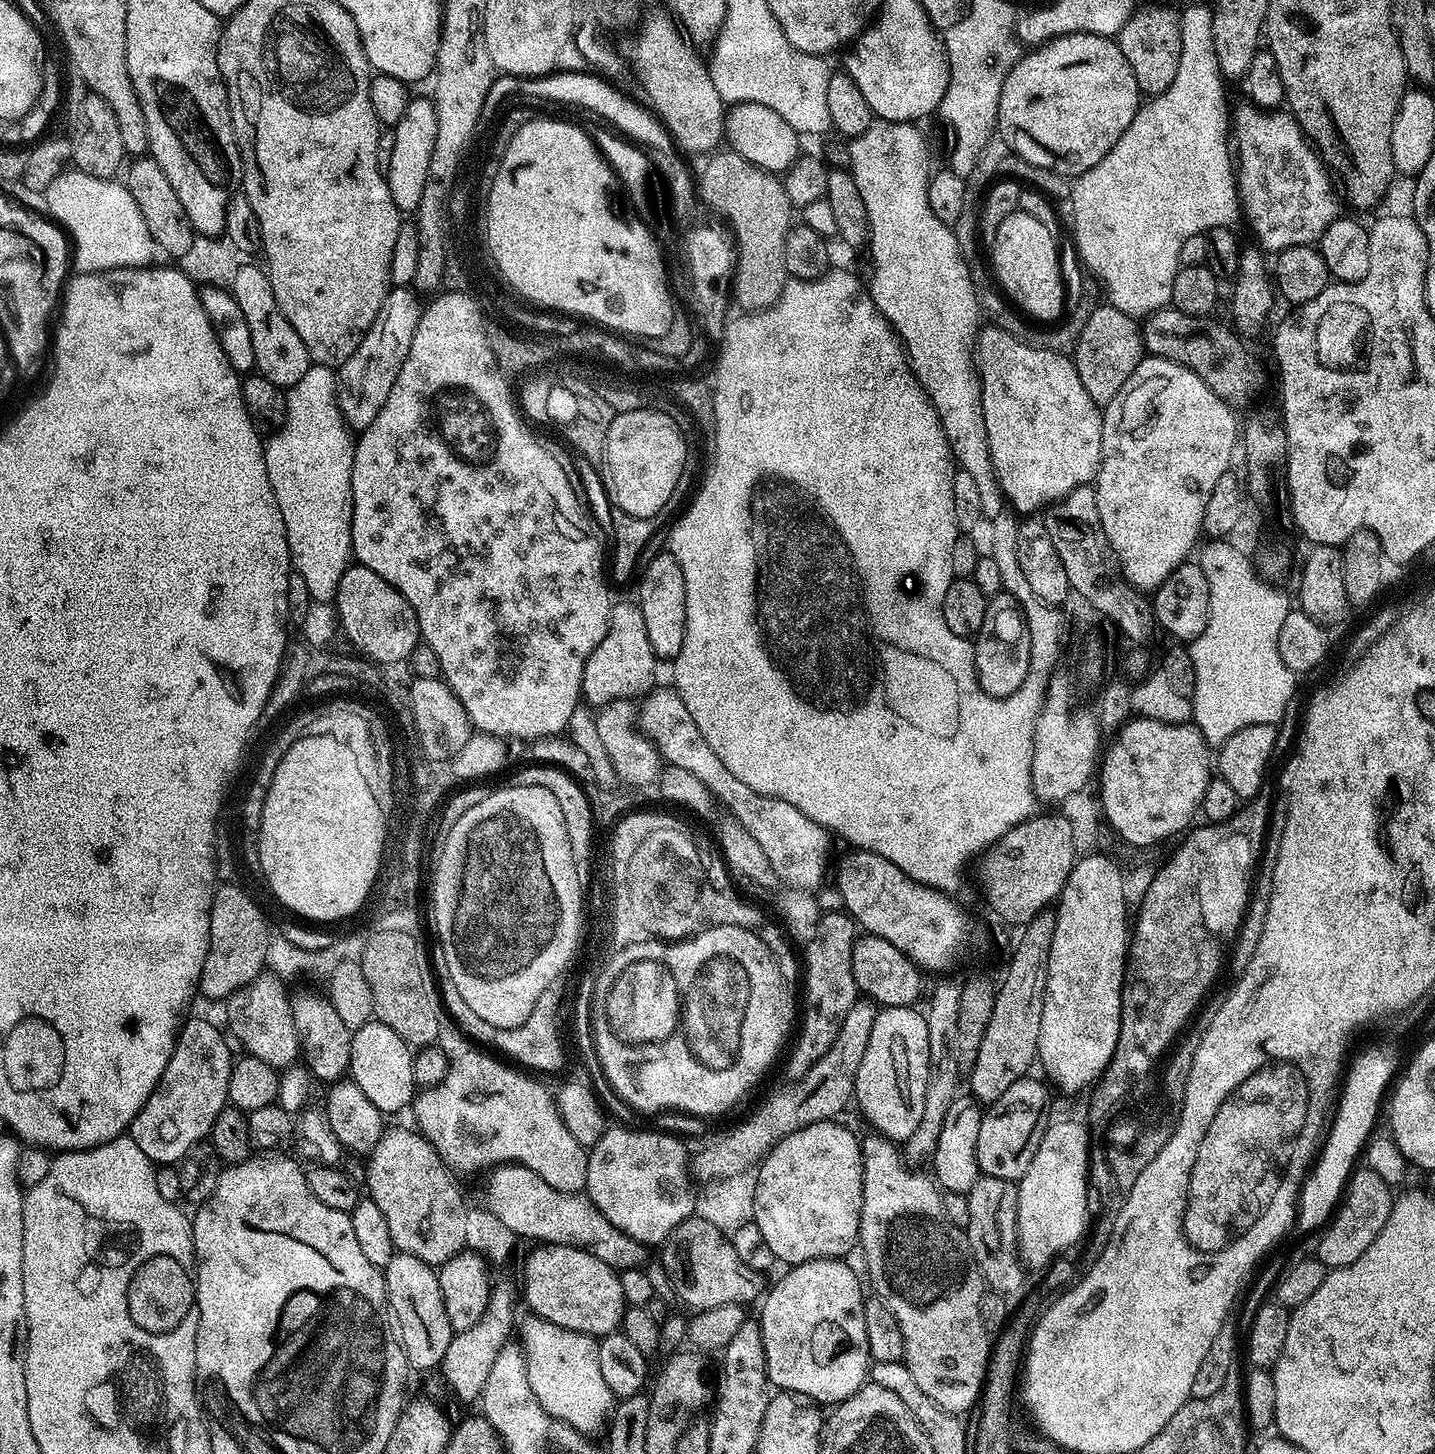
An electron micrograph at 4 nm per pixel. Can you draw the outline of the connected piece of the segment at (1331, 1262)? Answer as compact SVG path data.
M1360 1166L1352 1172L1344 1187L1343 1197L1335 1210L1334 1215L1328 1220L1326 1227L1319 1233L1320 1241L1316 1244L1315 1259L1324 1263L1325 1268L1341 1268L1350 1266L1366 1254L1370 1242L1378 1238L1382 1226L1392 1213L1394 1203L1393 1189L1374 1170L1367 1166Z

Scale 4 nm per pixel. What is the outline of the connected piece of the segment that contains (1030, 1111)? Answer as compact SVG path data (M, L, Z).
M1033 1078L1014 1082L1006 1094L987 1105L978 1130L976 1158L981 1173L990 1178L1002 1178L1019 1182L1030 1170L1030 1162L1044 1137L1044 1129L1050 1123L1048 1096L1044 1088Z

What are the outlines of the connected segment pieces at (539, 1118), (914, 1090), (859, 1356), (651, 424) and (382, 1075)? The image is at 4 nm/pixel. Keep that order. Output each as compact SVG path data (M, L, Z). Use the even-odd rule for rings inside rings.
M476 1051L480 1052L462 1053L460 1064L449 1063L446 1078L442 1078L438 1086L423 1089L415 1097L417 1124L415 1127L433 1142L448 1140L450 1147L464 1148L464 1156L472 1164L488 1164L487 1166L499 1166L505 1162L521 1164L524 1168L537 1172L550 1186L554 1186L554 1190L583 1193L586 1188L588 1152L563 1124L553 1093L550 1090L548 1093L546 1085L531 1080L536 1078L525 1074L519 1067L495 1055L487 1056L484 1053L487 1051Z
M909 1006L907 1008L886 1008L881 1007L877 1011L874 1018L874 1026L870 1030L870 1042L866 1042L866 1054L862 1054L862 1066L858 1066L858 1074L856 1075L856 1090L854 1093L855 1103L860 1103L864 1110L865 1116L869 1122L873 1124L875 1131L883 1136L888 1137L889 1140L897 1142L908 1142L918 1130L919 1124L922 1122L923 1110L925 1109L926 1090L928 1082L928 1068L930 1064L930 1038L927 1034L927 1022L925 1020L925 1013L923 1011L915 1012L915 1007Z
M843 1259L808 1260L804 1264L789 1267L788 1272L763 1297L758 1319L768 1383L773 1389L795 1394L817 1405L835 1406L841 1400L849 1400L870 1376L870 1357L866 1338L864 1302L866 1292L860 1289L860 1280Z
M636 409L613 415L610 430L606 434L603 463L608 464L607 479L610 481L610 496L615 507L626 510L626 514L634 514L638 518L660 516L663 506L671 496L676 496L676 487L680 484L680 475L684 472L684 463L688 460L688 448L684 445L686 436L676 424L674 418L660 413L656 409Z
M375 1018L369 1019L368 1023L359 1025L352 1033L348 1067L350 1078L358 1090L362 1090L362 1094L374 1102L379 1112L400 1112L407 1104L409 1107L413 1103L418 1088L412 1069L413 1055L410 1045L398 1034L394 1034L390 1026Z

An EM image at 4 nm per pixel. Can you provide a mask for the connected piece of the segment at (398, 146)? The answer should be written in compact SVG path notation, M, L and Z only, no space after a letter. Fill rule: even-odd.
M409 99L402 122L392 129L392 149L386 152L386 179L394 206L401 213L412 214L422 202L422 190L426 190L426 178L431 174L430 154L434 154L434 138L438 138L438 114L431 99Z

